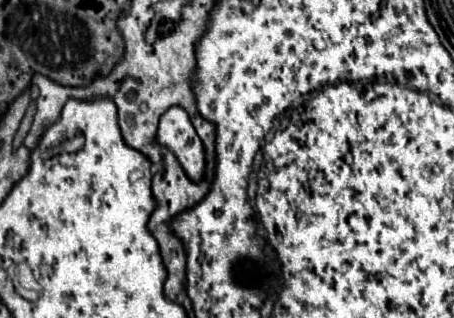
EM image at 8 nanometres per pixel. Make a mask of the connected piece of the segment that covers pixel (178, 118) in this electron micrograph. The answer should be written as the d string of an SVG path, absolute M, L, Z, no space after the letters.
M173 106L163 114L159 122L157 140L175 154L191 180L194 182L203 180L205 174L203 142L195 134L191 120L181 106Z

